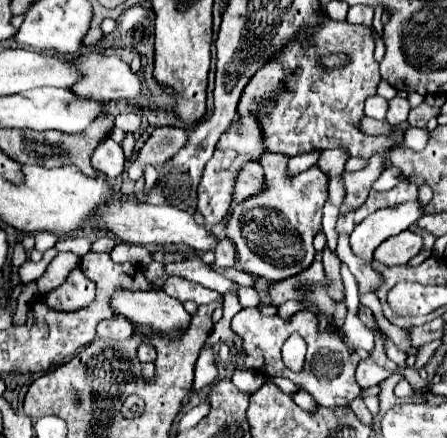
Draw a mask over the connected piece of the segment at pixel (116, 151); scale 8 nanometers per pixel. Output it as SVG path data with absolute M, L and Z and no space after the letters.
M106 137L94 149L92 167L98 169L108 179L118 177L122 173L122 169L124 169L124 151L122 151L122 147L112 137Z

